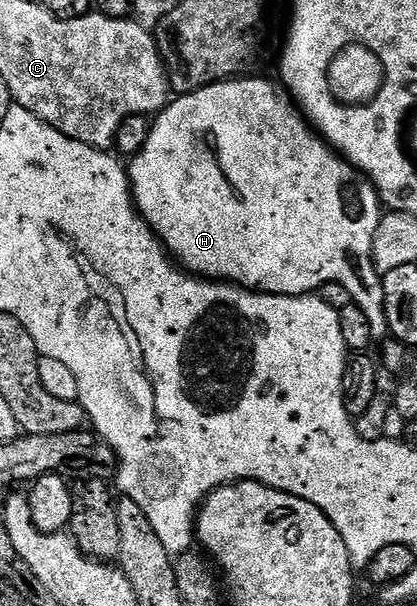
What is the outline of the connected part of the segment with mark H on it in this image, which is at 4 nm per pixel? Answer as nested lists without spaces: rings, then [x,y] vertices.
[[[247,80],[247,84],[219,84],[219,88],[207,88],[207,92],[199,92],[195,96],[176,95],[167,107],[152,119],[151,133],[145,146],[141,146],[137,155],[130,157],[129,175],[131,194],[143,221],[155,231],[156,237],[182,271],[204,280],[237,284],[240,288],[252,292],[268,292],[278,296],[305,296],[314,293],[326,283],[341,283],[349,290],[354,304],[365,310],[369,326],[373,330],[373,341],[382,342],[388,339],[383,278],[373,262],[373,234],[377,234],[381,215],[379,196],[370,182],[363,182],[355,192],[351,212],[347,209],[347,187],[351,184],[351,176],[353,177],[351,165],[322,136],[313,131],[294,99],[284,95],[281,88],[271,88],[271,84],[259,84],[259,80]]]

